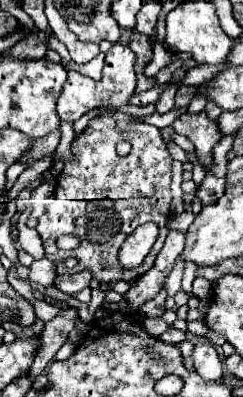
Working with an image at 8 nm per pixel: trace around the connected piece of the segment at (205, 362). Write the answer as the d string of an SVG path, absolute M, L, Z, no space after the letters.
M198 343L194 353L192 353L192 359L194 359L194 371L200 373L200 377L222 379L222 373L224 373L222 361L220 361L220 357L212 345Z

